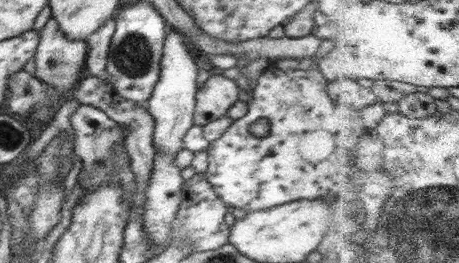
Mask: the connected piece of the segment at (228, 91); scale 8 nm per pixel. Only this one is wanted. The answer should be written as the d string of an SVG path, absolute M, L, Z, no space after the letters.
M222 75L211 76L196 94L196 111L193 117L193 125L207 125L219 117L227 114L227 111L238 100L239 87L234 80Z

